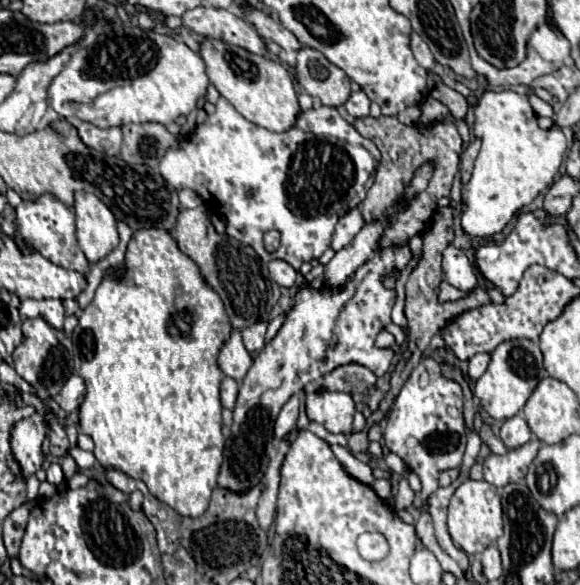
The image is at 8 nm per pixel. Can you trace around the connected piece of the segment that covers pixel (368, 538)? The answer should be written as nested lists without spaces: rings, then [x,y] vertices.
[[[362,534],[358,538],[358,552],[364,560],[382,560],[388,554],[386,538],[380,534]]]

